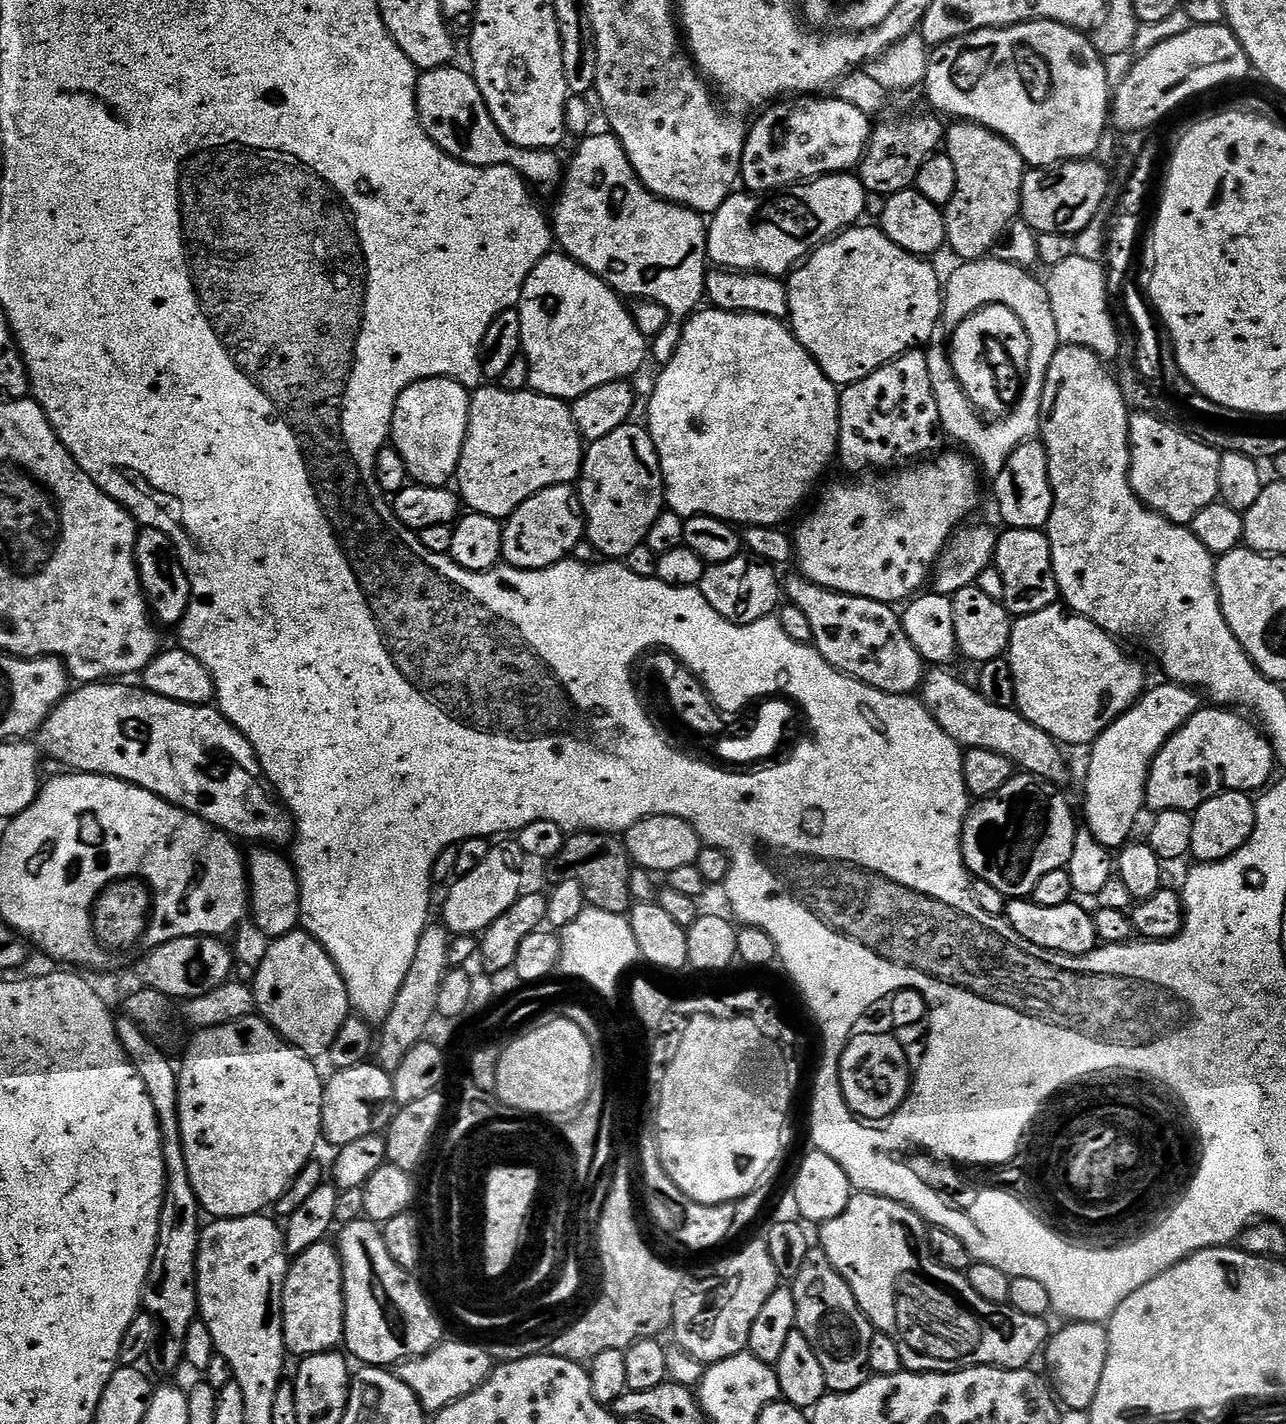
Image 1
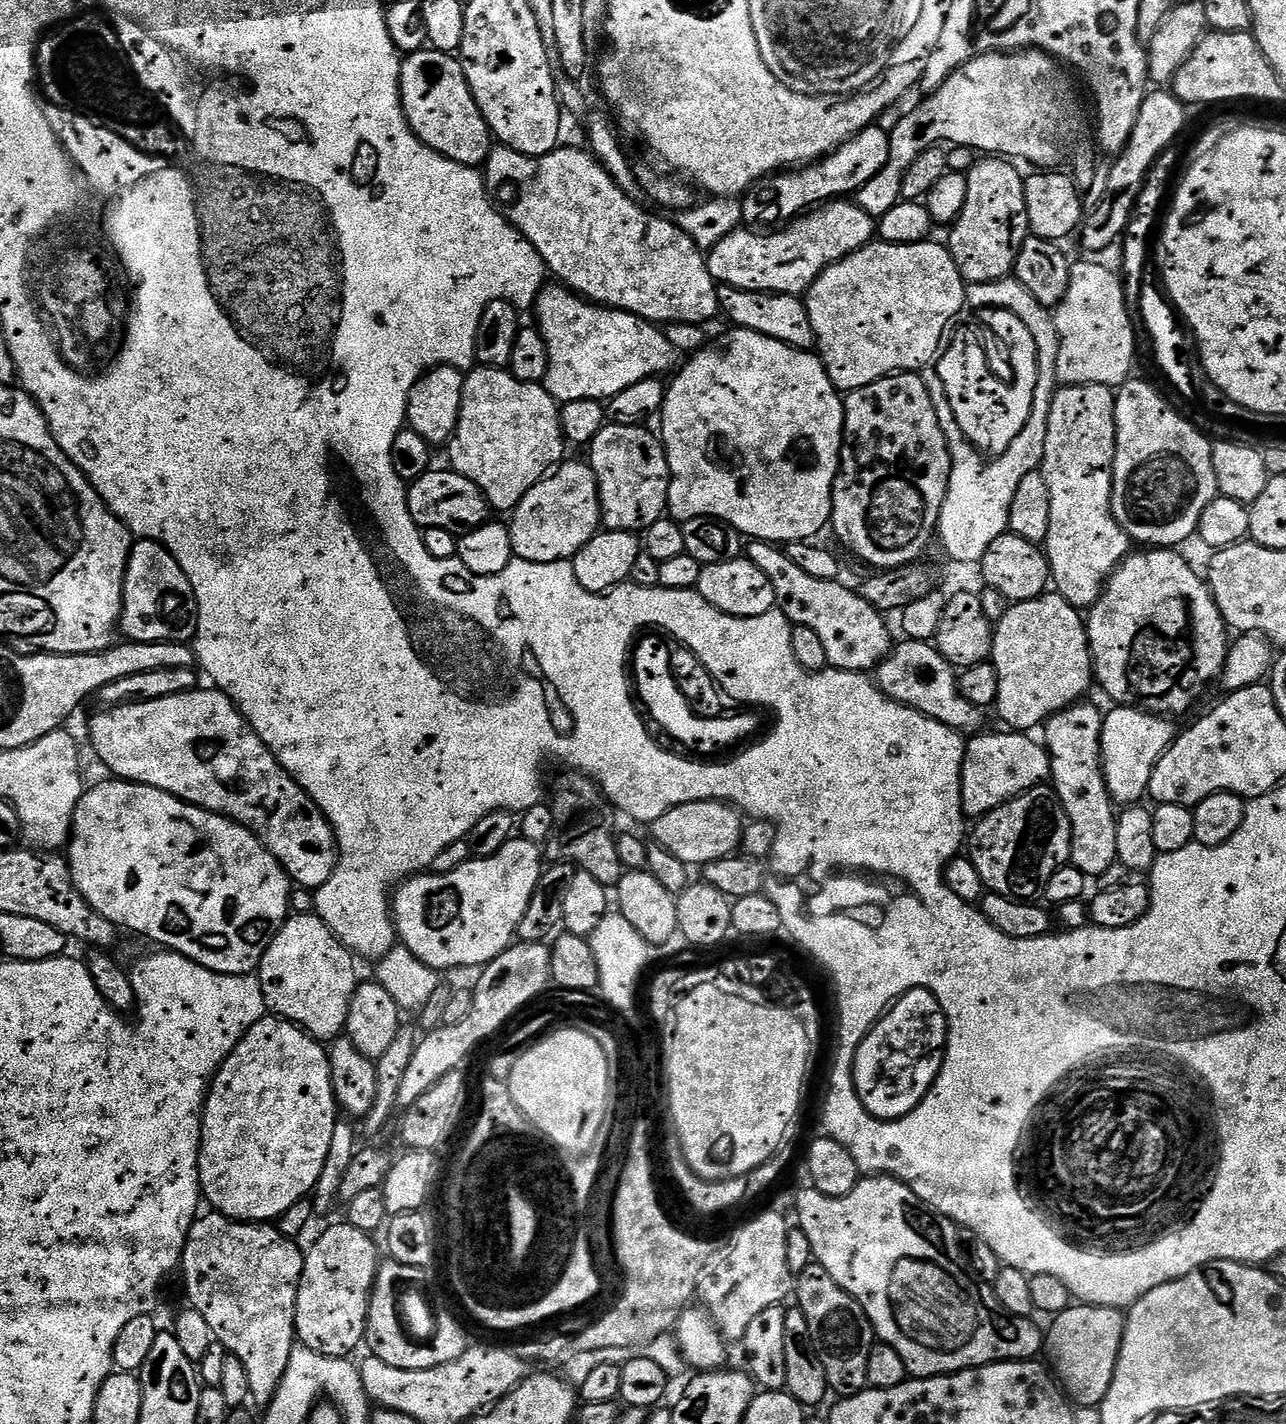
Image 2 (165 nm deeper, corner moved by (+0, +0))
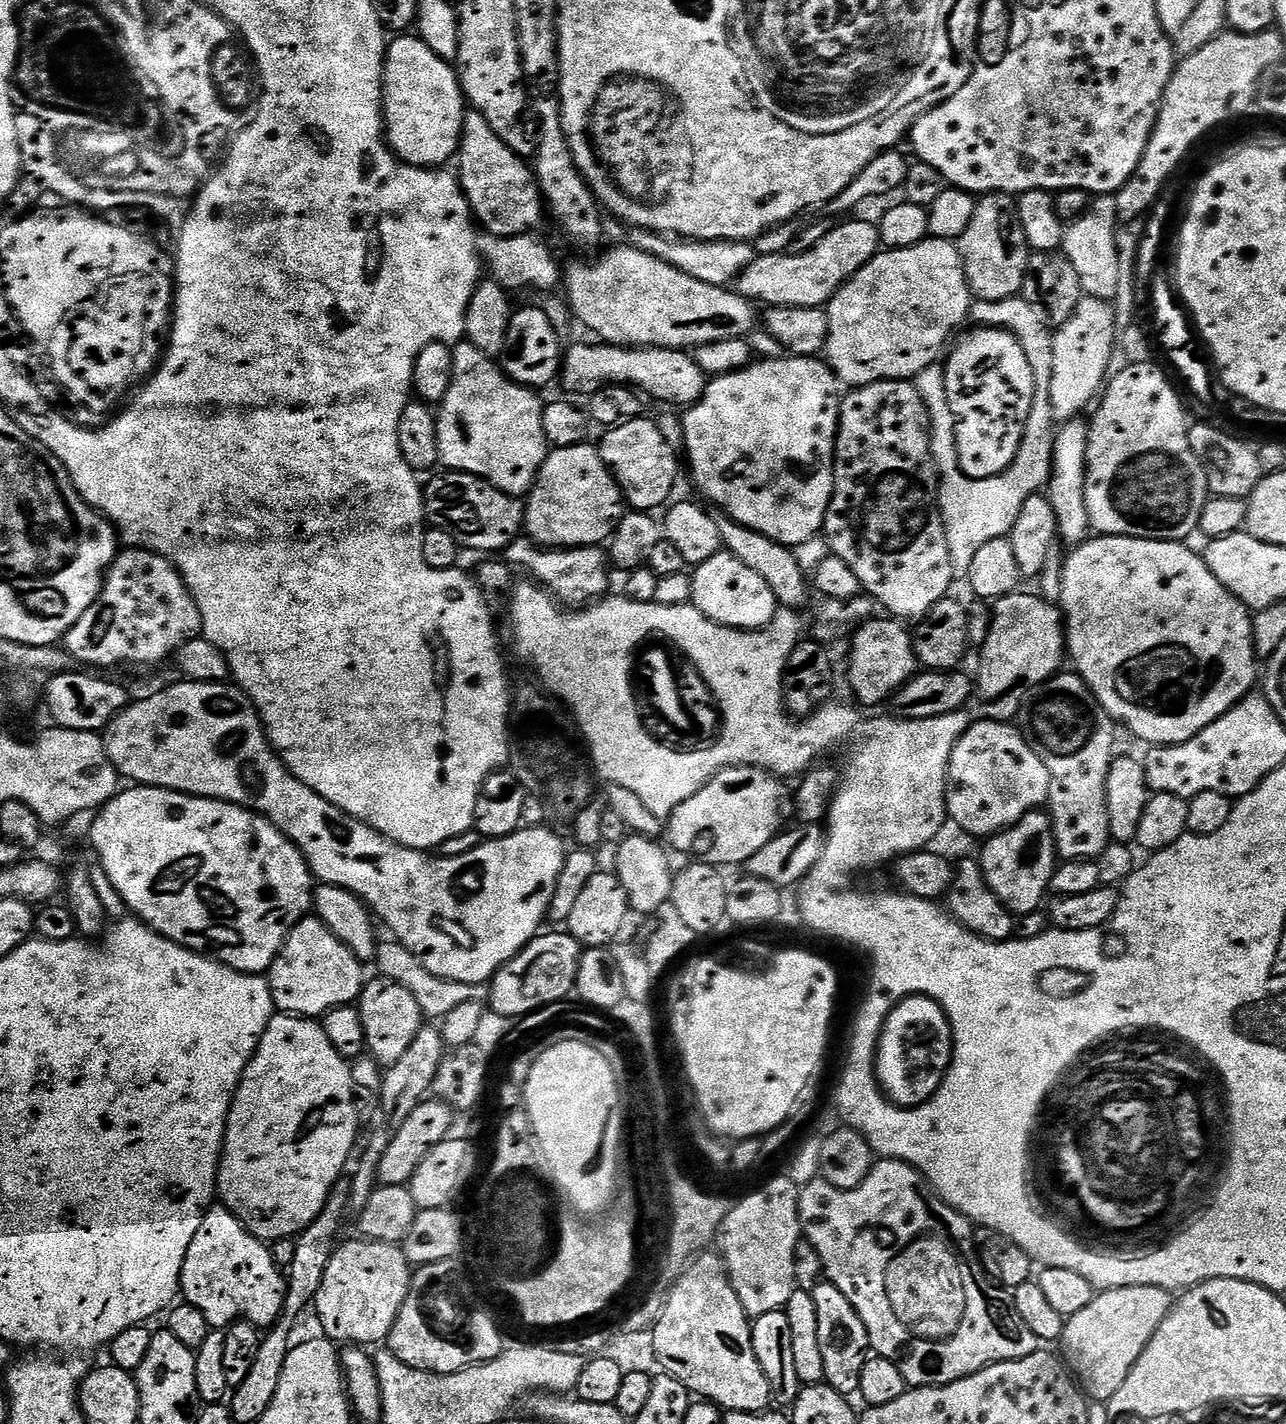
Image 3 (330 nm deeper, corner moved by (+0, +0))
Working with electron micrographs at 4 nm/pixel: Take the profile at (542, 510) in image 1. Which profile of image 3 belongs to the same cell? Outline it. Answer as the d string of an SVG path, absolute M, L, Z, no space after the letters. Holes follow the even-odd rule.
M585 442L578 446L552 448L540 467L540 473L526 497L524 532L527 539L542 548L595 548L611 541L620 520L626 515L626 503L619 482L612 476L606 462L600 456L599 447Z

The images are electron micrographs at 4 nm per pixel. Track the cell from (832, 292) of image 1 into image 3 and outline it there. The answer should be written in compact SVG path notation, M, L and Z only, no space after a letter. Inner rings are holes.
M931 238L918 242L909 248L890 248L877 252L876 256L858 270L832 295L826 305L828 314L828 341L824 347L826 363L836 374L837 381L841 385L848 384L852 388L861 388L867 384L873 384L879 380L912 380L922 370L926 370L931 364L937 363L941 358L940 351L948 339L953 339L952 331L959 326L963 320L967 321L970 316L970 309L974 303L974 297L968 291L968 279L962 266L960 251L956 249L955 243L950 240L933 240Z

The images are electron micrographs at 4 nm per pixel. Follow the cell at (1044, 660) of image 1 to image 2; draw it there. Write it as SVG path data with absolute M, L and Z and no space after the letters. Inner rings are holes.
M1045 594L1039 596L1037 600L1022 602L1021 604L1012 604L1008 613L1002 619L995 621L992 634L992 655L990 663L998 670L998 698L994 705L994 712L997 712L1005 720L1009 729L1015 730L1021 734L1027 733L1028 728L1039 729L1041 725L1047 722L1055 712L1060 712L1064 708L1070 708L1073 704L1083 701L1088 692L1088 687L1094 684L1094 669L1092 666L1092 651L1088 645L1088 630L1085 617L1081 609L1075 608L1070 602L1066 602L1059 594Z

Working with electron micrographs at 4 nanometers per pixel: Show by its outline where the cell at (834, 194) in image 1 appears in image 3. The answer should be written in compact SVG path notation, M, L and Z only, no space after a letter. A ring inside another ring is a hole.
M848 220L845 224L842 222L837 223L835 227L826 234L813 248L806 250L805 252L798 253L796 255L789 254L777 254L775 256L757 256L754 262L750 262L750 266L746 266L746 270L742 275L734 282L735 291L739 292L741 296L744 296L750 301L759 302L761 300L764 306L771 306L774 308L818 308L827 305L831 300L832 295L850 279L854 274L858 274L858 270L862 270L862 266L866 266L866 262L870 262L881 251L882 245L880 242L880 230L875 223L872 224L868 220Z

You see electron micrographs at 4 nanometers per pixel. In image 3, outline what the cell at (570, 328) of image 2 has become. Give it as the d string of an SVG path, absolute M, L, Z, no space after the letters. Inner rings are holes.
M576 344L562 356L562 380L572 392L591 394L609 384L623 384L664 404L696 404L704 396L709 377L696 365L695 355L678 348L617 348L615 344Z

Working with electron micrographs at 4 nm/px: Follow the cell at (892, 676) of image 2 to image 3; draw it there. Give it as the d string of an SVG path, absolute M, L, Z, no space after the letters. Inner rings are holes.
M877 618L863 624L855 636L851 637L852 657L848 660L848 684L853 694L861 700L861 705L891 701L894 693L917 675L918 661L912 645L913 633L904 628L907 627L895 618Z

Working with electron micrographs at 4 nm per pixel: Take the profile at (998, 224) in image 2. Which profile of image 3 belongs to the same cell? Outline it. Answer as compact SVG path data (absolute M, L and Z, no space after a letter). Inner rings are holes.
M1002 192L984 194L976 201L974 218L966 234L955 241L960 251L964 273L968 279L968 291L976 300L998 302L1021 295L1029 279L1028 262L1030 249L1026 234L1022 234L1022 222L1018 222L1016 200Z

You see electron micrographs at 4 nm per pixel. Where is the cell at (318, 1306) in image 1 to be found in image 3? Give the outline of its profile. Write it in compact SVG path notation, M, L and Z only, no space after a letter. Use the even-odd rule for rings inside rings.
M367 1238L345 1239L330 1258L322 1286L314 1301L314 1313L320 1319L320 1328L327 1339L340 1346L380 1346L387 1341L390 1330L412 1290L413 1265L409 1264L399 1243L383 1244L380 1240Z

